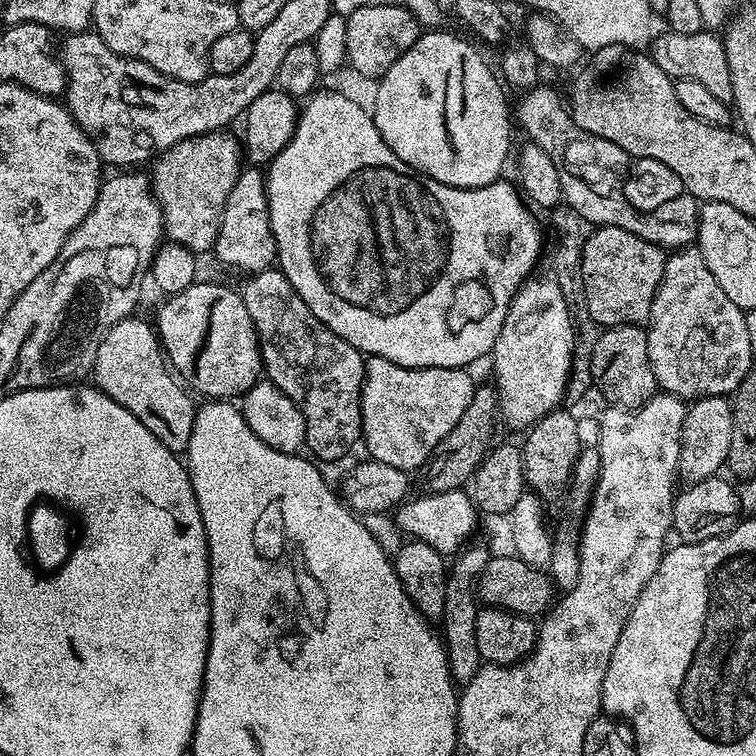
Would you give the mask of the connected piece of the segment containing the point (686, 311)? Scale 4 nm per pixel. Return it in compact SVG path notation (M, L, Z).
M689 246L673 251L665 259L664 273L660 288L654 298L652 315L648 317L648 353L650 366L654 370L657 385L663 391L681 398L699 398L701 396L723 396L735 392L754 366L752 360L752 332L748 329L745 309L734 306L728 295L718 286L710 266L702 258L699 248Z

